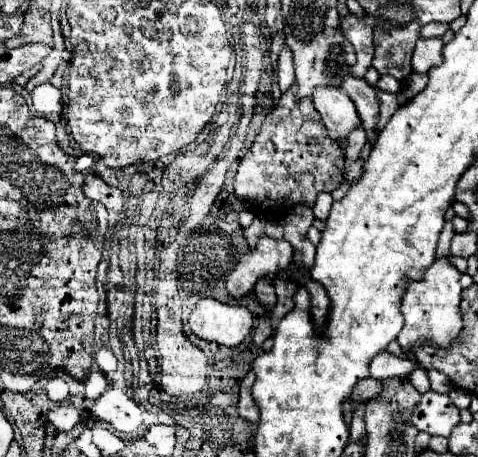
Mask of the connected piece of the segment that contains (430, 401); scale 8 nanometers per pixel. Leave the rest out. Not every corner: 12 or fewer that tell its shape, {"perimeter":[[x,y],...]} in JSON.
{"perimeter":[[422,394],[412,414],[420,432],[448,438],[460,410],[448,394]]}

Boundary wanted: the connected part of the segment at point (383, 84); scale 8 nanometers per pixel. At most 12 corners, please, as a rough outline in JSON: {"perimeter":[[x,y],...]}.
{"perimeter":[[380,76],[378,88],[384,92],[400,92],[394,76]]}

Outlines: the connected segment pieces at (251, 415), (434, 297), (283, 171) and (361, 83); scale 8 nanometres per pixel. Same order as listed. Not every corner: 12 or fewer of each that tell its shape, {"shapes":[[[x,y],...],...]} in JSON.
{"shapes":[[[254,372],[240,382],[238,414],[248,422],[258,422],[258,410],[252,402]],[[434,260],[400,312],[404,354],[450,348],[462,330],[460,272]],[[312,100],[266,116],[234,192],[282,220],[342,180]],[[344,76],[340,88],[356,104],[374,146],[378,137],[378,98],[364,78]]]}

